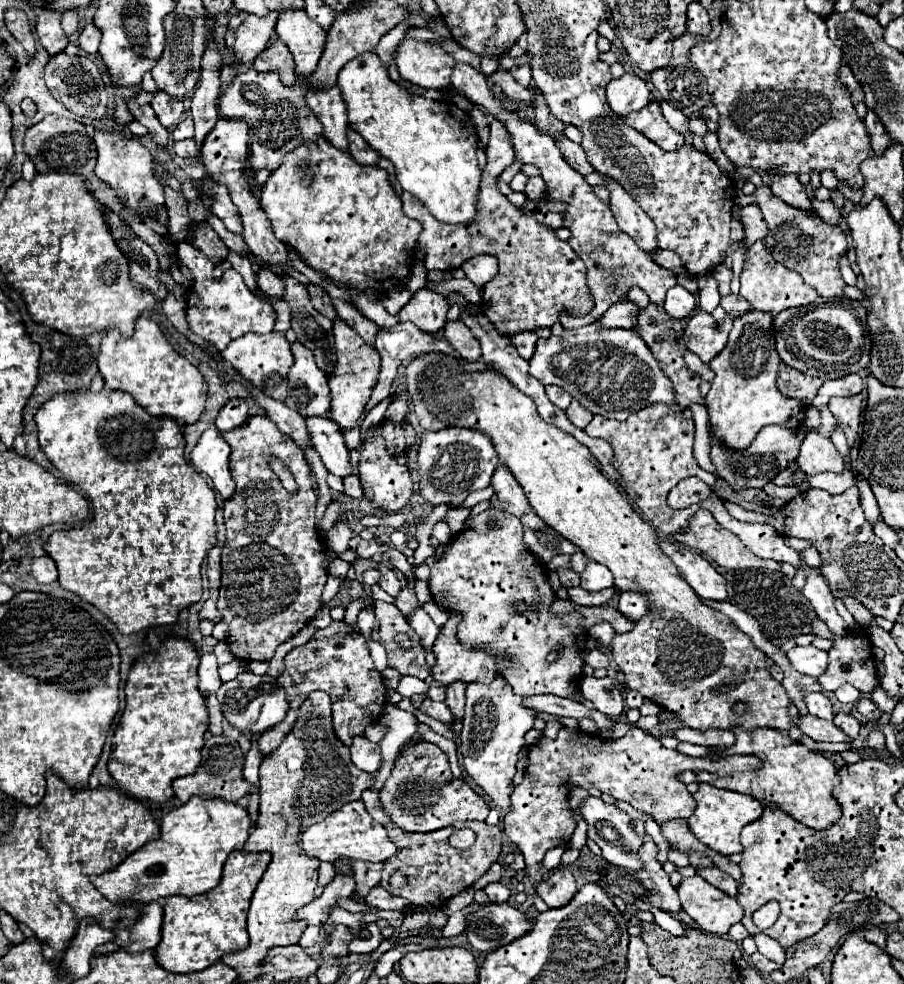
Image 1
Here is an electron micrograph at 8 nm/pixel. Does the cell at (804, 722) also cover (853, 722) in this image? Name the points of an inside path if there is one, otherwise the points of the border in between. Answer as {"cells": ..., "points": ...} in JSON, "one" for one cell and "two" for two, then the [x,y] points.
{"cells":"two","points":[[832,721],[833,723],[835,723],[837,727],[840,727],[840,730],[844,731],[844,734],[848,735],[848,738],[851,738],[852,740]]}

